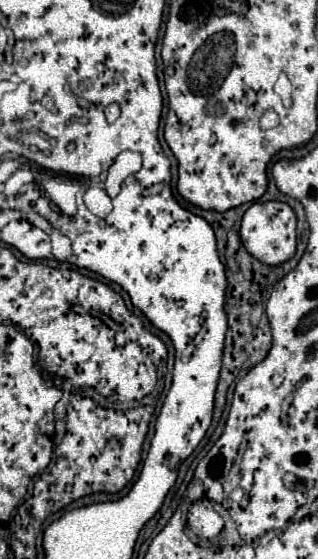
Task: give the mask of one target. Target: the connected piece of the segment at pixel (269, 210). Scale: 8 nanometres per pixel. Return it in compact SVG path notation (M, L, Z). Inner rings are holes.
M281 201L253 202L241 221L241 241L247 251L257 257L265 265L281 265L287 263L297 249L297 233L295 233L295 213L287 203Z

